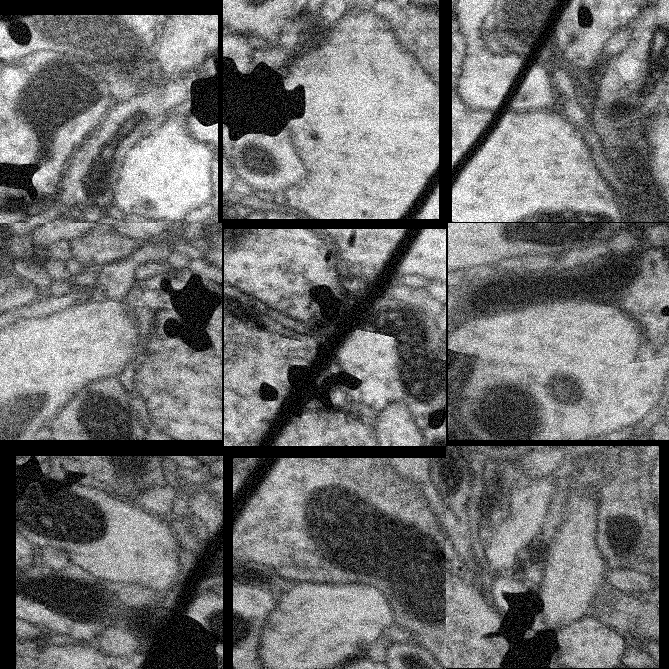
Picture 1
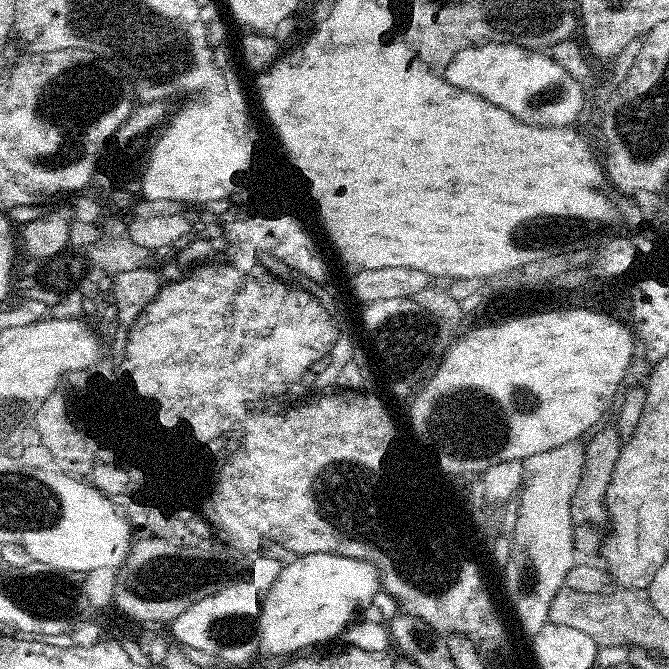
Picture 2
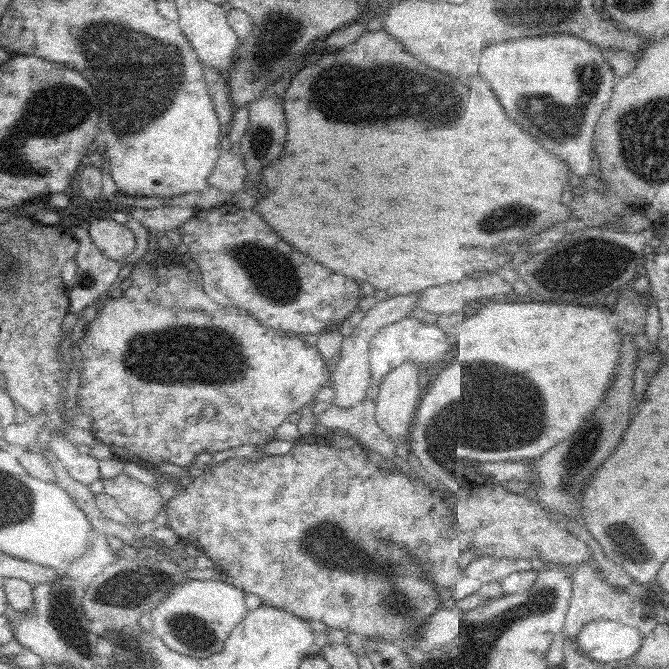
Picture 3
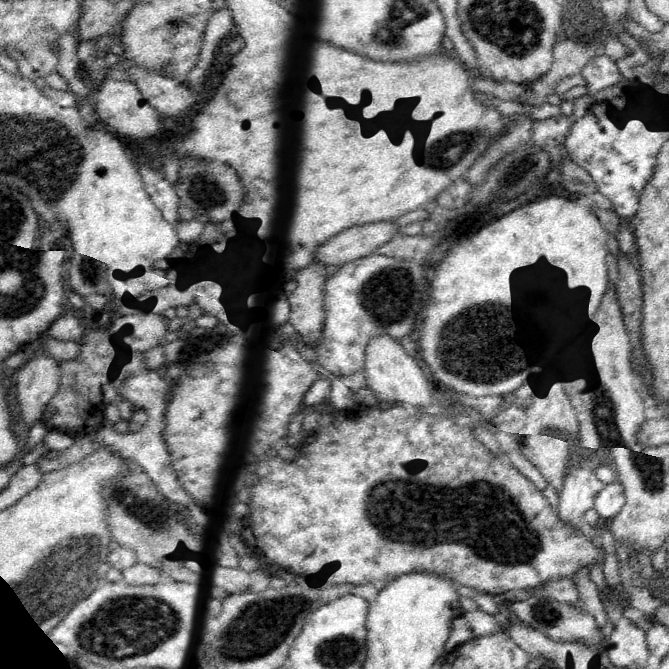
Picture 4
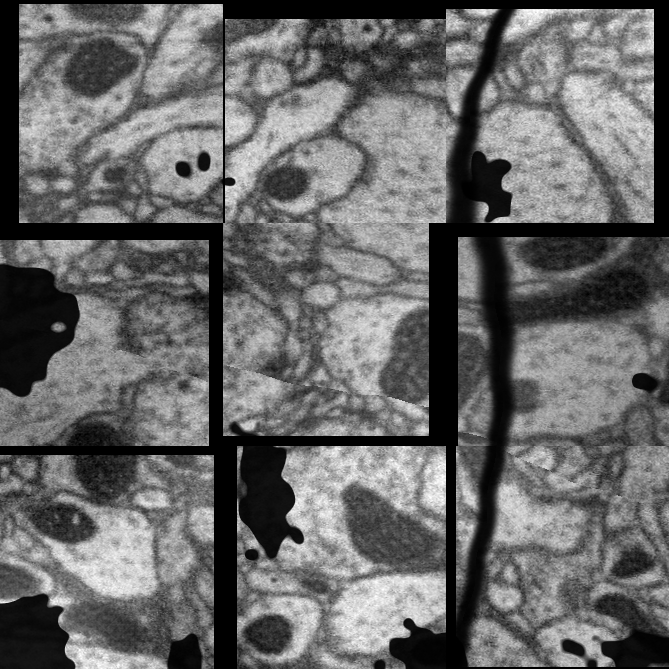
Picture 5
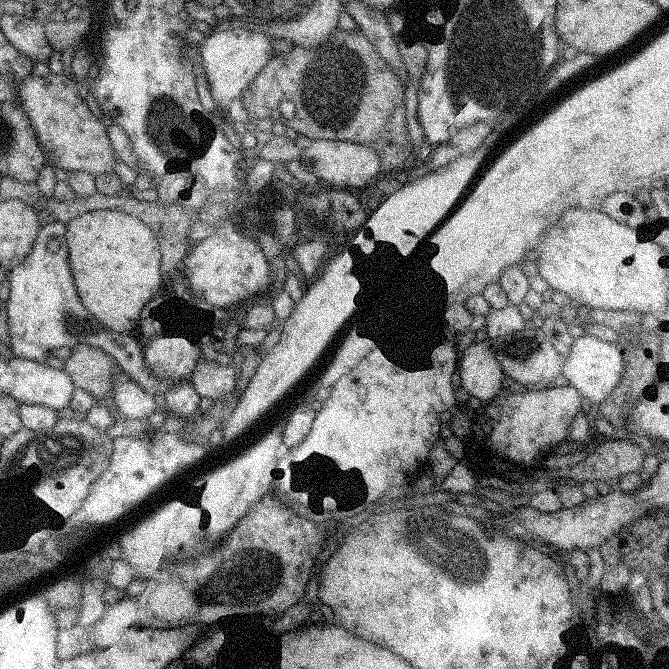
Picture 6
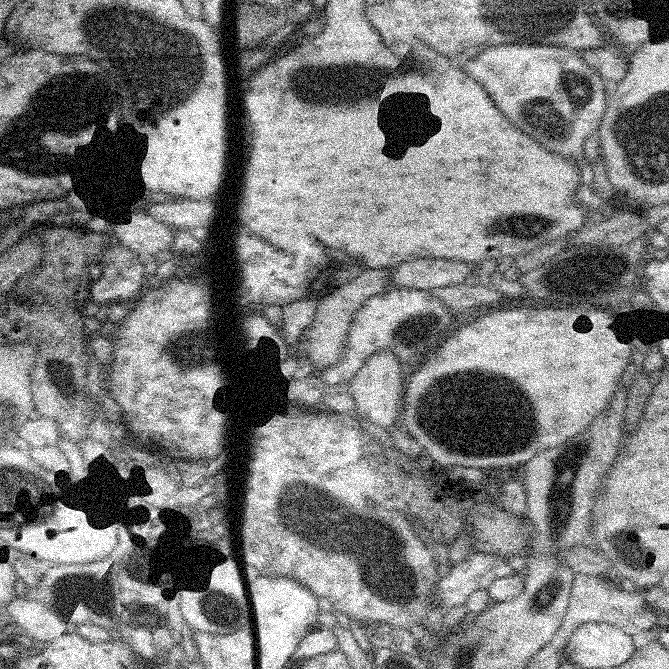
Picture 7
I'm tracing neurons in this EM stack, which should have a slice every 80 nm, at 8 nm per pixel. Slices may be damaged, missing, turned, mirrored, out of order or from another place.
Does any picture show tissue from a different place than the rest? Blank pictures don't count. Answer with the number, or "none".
6

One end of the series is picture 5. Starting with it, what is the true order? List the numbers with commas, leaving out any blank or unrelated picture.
5, 1, 2, 4, 7, 3

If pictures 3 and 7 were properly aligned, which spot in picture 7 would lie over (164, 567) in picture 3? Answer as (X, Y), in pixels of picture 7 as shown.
(195, 538)

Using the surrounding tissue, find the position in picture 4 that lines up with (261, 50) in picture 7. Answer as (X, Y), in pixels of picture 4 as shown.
(190, 86)

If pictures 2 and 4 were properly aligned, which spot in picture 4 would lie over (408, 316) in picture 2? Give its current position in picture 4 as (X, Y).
(379, 272)

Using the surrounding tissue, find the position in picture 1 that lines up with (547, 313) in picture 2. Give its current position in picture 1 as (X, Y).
(537, 302)

